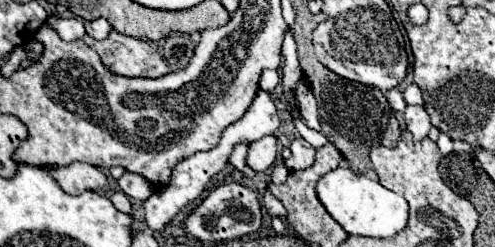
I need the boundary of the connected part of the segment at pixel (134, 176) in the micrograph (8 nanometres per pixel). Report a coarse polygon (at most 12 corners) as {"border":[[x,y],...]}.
{"border":[[126,171],[118,185],[136,199],[146,201],[154,193],[154,185],[138,175]]}

